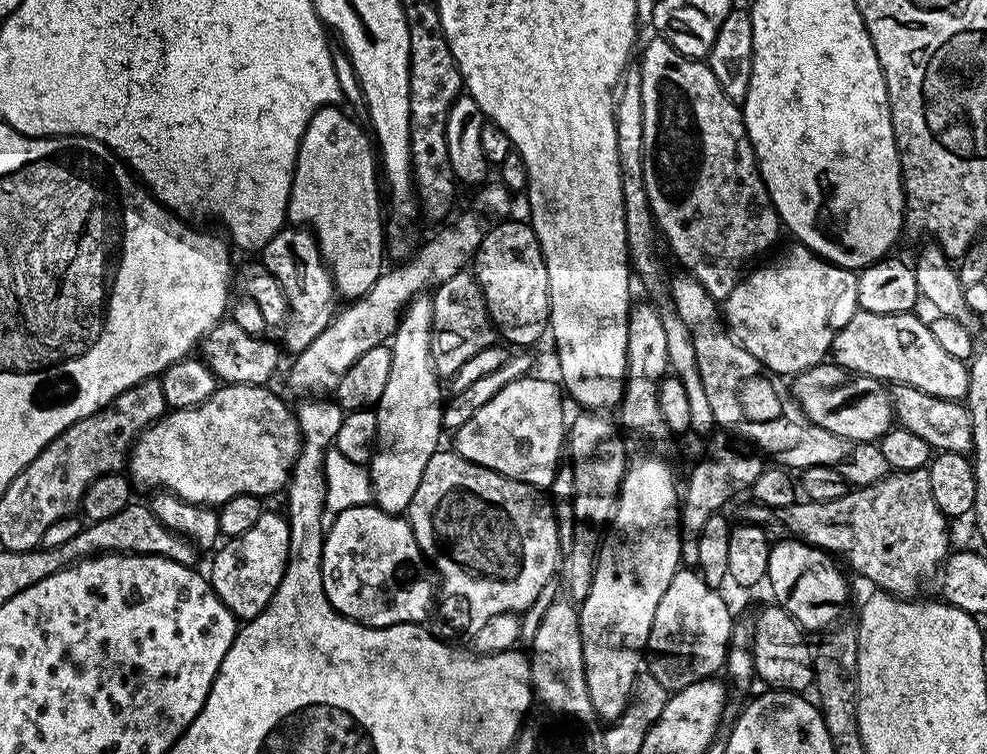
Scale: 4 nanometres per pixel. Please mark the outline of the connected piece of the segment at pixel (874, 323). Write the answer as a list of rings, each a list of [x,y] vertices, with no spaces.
[[[859,310],[838,330],[832,343],[831,359],[845,368],[848,372],[855,372],[857,376],[873,376],[875,380],[889,382],[893,385],[909,384],[926,394],[934,394],[943,400],[963,401],[968,394],[968,364],[958,358],[953,358],[947,350],[930,334],[928,324],[920,321],[916,314],[903,312],[902,314],[874,314]]]

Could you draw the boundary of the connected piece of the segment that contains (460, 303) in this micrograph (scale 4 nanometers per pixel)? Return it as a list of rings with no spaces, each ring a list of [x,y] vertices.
[[[465,270],[454,274],[454,278],[446,278],[431,293],[432,301],[432,361],[436,367],[436,375],[451,378],[462,365],[474,358],[478,350],[489,348],[497,343],[498,333],[492,324],[484,295],[475,275]]]

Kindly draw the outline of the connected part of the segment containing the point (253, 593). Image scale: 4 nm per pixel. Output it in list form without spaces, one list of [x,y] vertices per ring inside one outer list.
[[[266,510],[258,522],[246,530],[246,534],[231,537],[225,544],[228,545],[224,549],[221,547],[212,560],[210,583],[220,601],[231,610],[237,621],[247,622],[267,606],[284,577],[290,546],[287,519],[281,513],[279,516],[272,510]]]

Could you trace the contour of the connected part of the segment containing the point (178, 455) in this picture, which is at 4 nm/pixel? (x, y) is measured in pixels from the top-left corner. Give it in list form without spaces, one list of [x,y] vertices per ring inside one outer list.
[[[224,384],[217,387],[214,394],[210,394],[210,398],[206,398],[206,402],[202,402],[196,408],[187,408],[186,410],[171,410],[165,412],[158,422],[154,422],[145,432],[141,432],[140,437],[133,444],[131,452],[128,453],[128,462],[126,465],[127,475],[130,477],[131,483],[137,489],[148,487],[151,490],[163,490],[172,492],[178,498],[182,498],[191,504],[203,504],[205,506],[219,506],[227,502],[230,498],[241,496],[242,494],[250,494],[267,498],[271,492],[276,492],[285,487],[288,483],[289,476],[292,475],[292,467],[300,453],[300,427],[296,421],[296,413],[290,407],[287,408],[274,393],[271,387],[262,384]]]

